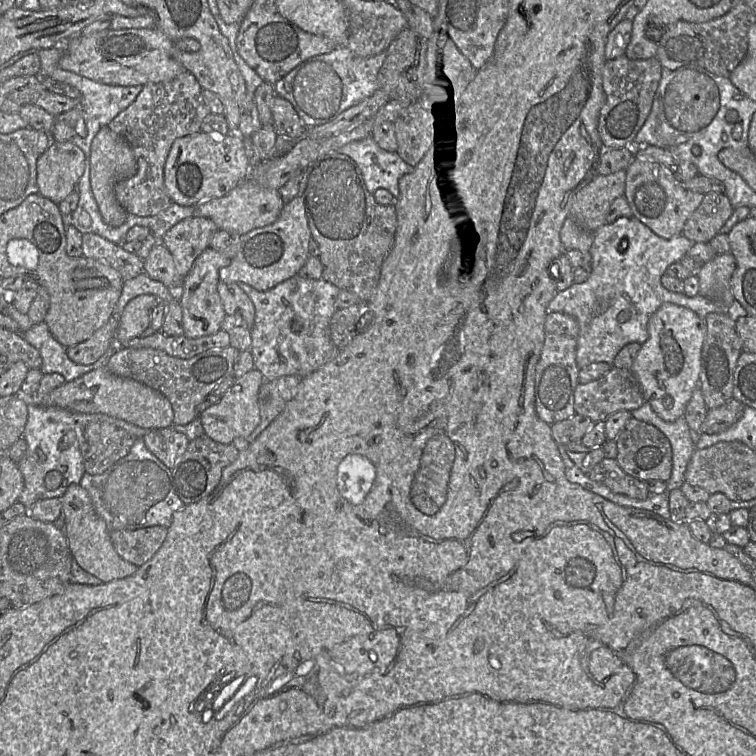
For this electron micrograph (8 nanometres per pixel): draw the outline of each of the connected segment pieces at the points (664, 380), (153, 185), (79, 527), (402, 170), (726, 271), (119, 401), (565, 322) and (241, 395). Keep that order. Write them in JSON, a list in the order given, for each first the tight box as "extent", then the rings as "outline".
[{"extent":[631,303,706,422],"outline":[[[664,303],[651,315],[648,332],[649,338],[641,346],[631,371],[653,411],[663,420],[673,422],[684,416],[693,392],[699,387],[706,321],[689,308]]]},{"extent":[107,71,210,216],"outline":[[[188,71],[166,82],[148,83],[134,102],[107,125],[128,142],[137,160],[136,174],[117,182],[114,188],[117,201],[128,214],[155,216],[171,205],[164,183],[165,163],[174,141],[199,132],[203,120],[210,114],[202,90]]]},{"extent":[59,484,138,583],"outline":[[[71,484],[59,498],[65,517],[65,530],[68,546],[74,561],[86,572],[103,583],[123,579],[133,575],[138,567],[123,560],[116,552],[110,537],[107,523],[97,515],[87,490],[80,484]]]},{"extent":[336,136,414,200],"outline":[[[371,136],[350,142],[336,151],[350,157],[356,163],[370,193],[384,188],[395,200],[399,196],[399,178],[414,169],[402,160],[397,152],[388,152],[380,148]]]},{"extent":[695,251,736,307],"outline":[[[729,251],[716,255],[695,273],[699,279],[702,296],[712,300],[718,307],[728,307],[734,300],[731,279],[736,259]]]},{"extent":[23,367,173,430],"outline":[[[103,367],[66,382],[46,395],[23,398],[27,405],[60,407],[74,413],[106,414],[151,430],[173,426],[173,408],[162,393],[139,381],[117,376]]]},{"extent":[535,312,579,425],"outline":[[[562,312],[546,314],[544,344],[535,375],[535,407],[537,415],[549,425],[576,414],[574,391],[579,384],[579,367],[576,363],[579,325],[576,319]]]},{"extent":[198,368,264,444],"outline":[[[255,368],[238,378],[216,404],[198,415],[204,434],[221,444],[230,444],[235,438],[250,435],[260,423],[258,392],[264,381],[264,376]]]}]

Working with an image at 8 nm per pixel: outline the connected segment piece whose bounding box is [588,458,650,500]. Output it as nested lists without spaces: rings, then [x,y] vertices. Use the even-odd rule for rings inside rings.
[[[604,458],[588,475],[592,480],[604,484],[614,493],[638,500],[645,500],[650,496],[647,483],[627,474],[619,466],[616,458]]]

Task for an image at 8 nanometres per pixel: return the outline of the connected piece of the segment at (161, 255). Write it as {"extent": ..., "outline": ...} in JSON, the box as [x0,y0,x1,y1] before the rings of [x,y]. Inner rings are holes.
{"extent":[144,241,181,292],"outline":[[[160,241],[152,248],[145,260],[144,272],[174,292],[181,286],[181,277],[176,270],[174,258]]]}

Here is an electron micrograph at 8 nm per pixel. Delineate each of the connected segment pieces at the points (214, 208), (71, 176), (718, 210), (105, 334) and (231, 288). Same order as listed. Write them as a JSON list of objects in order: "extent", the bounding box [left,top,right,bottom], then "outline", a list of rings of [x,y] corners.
[{"extent":[194,177,284,236],"outline":[[[248,177],[227,195],[206,200],[196,205],[194,217],[209,218],[216,224],[218,230],[226,230],[242,236],[254,229],[274,223],[284,205],[279,190],[264,187]]]},{"extent":[36,141,85,203],"outline":[[[71,141],[53,142],[39,156],[36,165],[41,196],[61,203],[76,189],[85,167],[85,155]]]},{"extent":[682,192,734,242],"outline":[[[708,192],[686,221],[682,234],[696,242],[707,242],[719,234],[734,208],[725,193]]]},{"extent":[66,317,118,365],"outline":[[[118,317],[111,318],[87,340],[66,348],[68,357],[76,364],[90,365],[98,361],[112,347],[116,347],[115,335],[118,327]]]},{"extent":[218,282,255,328],"outline":[[[219,282],[218,293],[227,315],[240,315],[251,328],[255,321],[255,307],[237,283]]]}]

